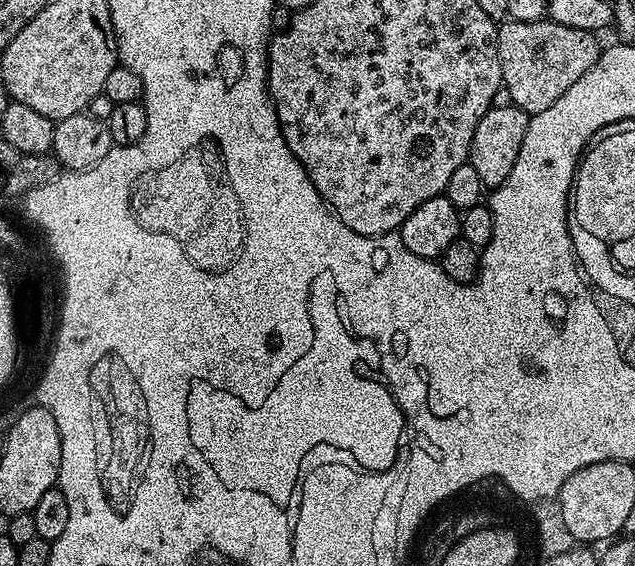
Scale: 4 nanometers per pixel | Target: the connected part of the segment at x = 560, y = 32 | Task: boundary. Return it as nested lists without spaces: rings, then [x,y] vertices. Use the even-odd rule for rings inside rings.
[[[550,20],[541,22],[498,23],[497,48],[501,60],[502,89],[508,94],[510,105],[521,108],[528,116],[545,112],[553,100],[559,99],[576,80],[581,80],[593,64],[597,64],[601,45],[594,33],[581,28],[565,28]]]

